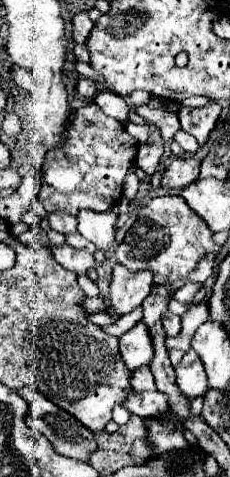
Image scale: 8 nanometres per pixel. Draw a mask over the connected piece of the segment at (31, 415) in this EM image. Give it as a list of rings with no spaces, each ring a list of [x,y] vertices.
[[[26,386],[26,388],[20,388],[16,390],[28,404],[28,424],[32,430],[36,430],[38,434],[46,436],[48,442],[54,446],[54,450],[62,456],[68,456],[68,458],[74,458],[74,460],[84,460],[88,458],[88,454],[92,454],[92,450],[96,450],[96,442],[94,442],[94,432],[80,426],[80,422],[76,422],[68,412],[56,408],[44,394],[40,394],[38,388],[32,388],[32,386]]]

